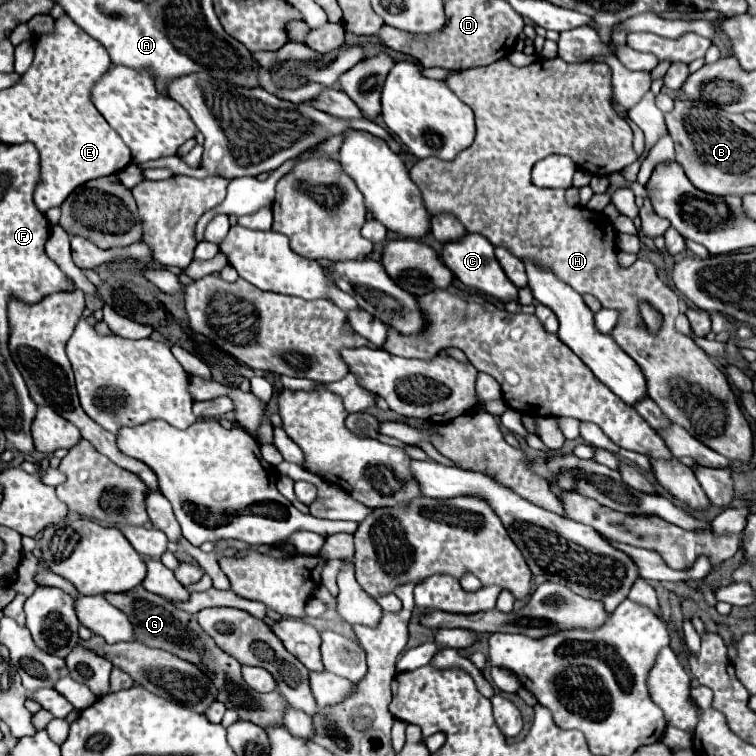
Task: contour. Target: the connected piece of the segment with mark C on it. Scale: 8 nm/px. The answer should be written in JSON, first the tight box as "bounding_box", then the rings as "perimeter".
{"bounding_box":[442,233,518,303],"perimeter":[[[466,233],[458,241],[444,243],[442,261],[466,287],[492,295],[504,303],[510,299],[518,299],[518,289],[508,281],[508,277],[504,277],[504,271],[500,269],[500,263],[494,257],[494,247],[486,237],[476,235],[476,233]]]}

